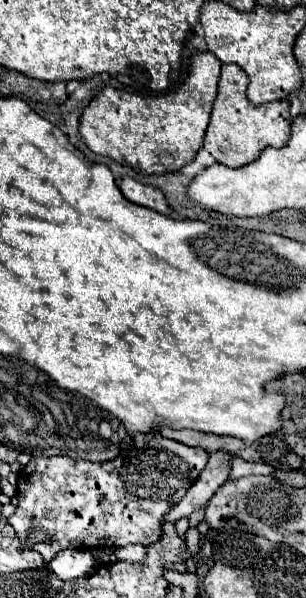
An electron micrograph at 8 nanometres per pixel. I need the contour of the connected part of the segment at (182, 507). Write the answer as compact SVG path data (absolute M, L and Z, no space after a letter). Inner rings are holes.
M226 451L210 453L210 461L200 473L198 481L188 489L184 499L176 507L172 507L172 511L164 517L164 523L168 521L176 523L178 519L190 517L194 511L202 509L212 499L212 495L218 491L218 487L230 477L230 463L232 463L230 453Z

